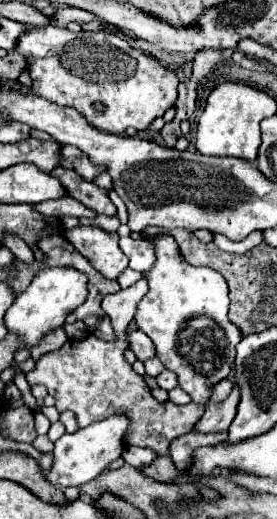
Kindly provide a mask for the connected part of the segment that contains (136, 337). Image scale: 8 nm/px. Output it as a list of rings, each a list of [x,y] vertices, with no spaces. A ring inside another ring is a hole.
[[[140,329],[130,331],[130,333],[128,333],[128,341],[130,341],[130,349],[136,353],[136,357],[138,357],[140,361],[146,361],[148,357],[154,357],[154,355],[156,355],[150,337],[148,337],[146,333],[142,333]]]

